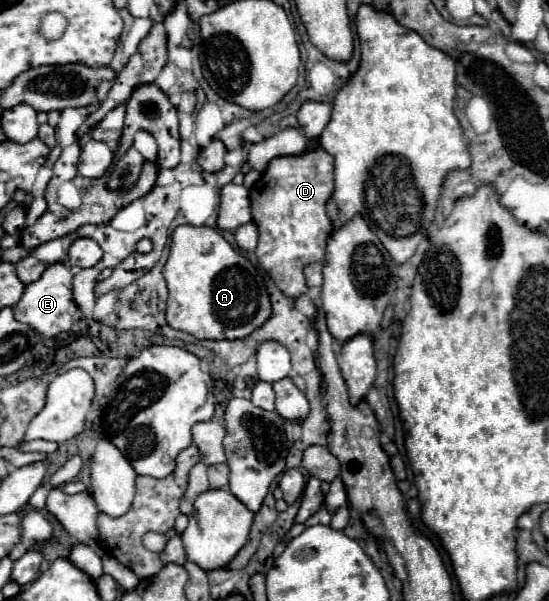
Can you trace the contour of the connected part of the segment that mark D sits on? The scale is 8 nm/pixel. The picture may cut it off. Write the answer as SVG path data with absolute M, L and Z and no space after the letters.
M319 145L301 155L271 159L261 179L251 187L251 215L259 229L257 261L289 299L309 291L303 269L325 257L325 241L333 231L327 215L327 203L333 195L333 171L335 159Z

